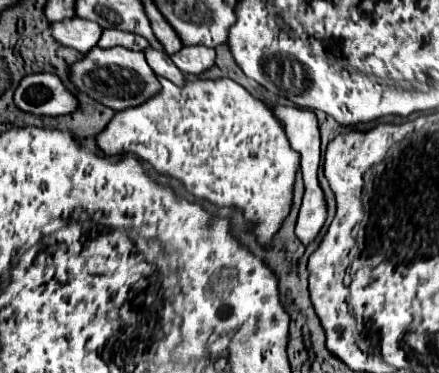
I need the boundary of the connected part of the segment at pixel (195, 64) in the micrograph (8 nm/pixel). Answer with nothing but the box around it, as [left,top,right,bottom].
[170,46,216,76]

